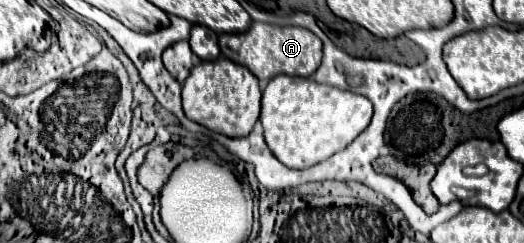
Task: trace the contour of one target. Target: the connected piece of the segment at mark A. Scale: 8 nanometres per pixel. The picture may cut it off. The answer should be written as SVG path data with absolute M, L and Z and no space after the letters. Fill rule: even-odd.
M253 23L245 33L219 35L221 53L247 67L257 79L269 81L275 75L313 77L321 63L321 39L303 27L279 27L271 23Z

